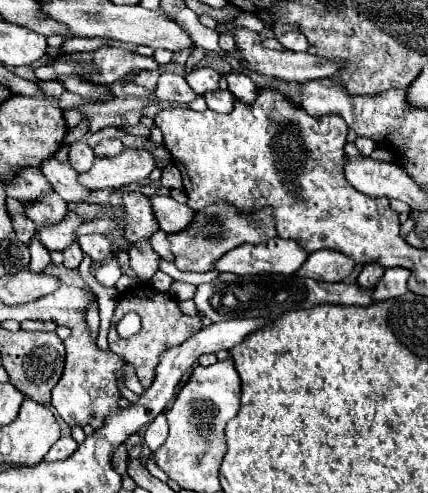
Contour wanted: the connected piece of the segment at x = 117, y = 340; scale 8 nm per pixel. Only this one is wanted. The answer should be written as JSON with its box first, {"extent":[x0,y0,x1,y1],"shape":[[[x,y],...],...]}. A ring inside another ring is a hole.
{"extent":[109,282,203,388],"shape":[[[143,282],[143,284],[139,284],[139,288],[129,290],[127,294],[123,294],[119,298],[115,314],[111,318],[111,328],[109,328],[109,350],[123,356],[127,362],[131,362],[135,366],[137,378],[143,384],[143,388],[149,388],[151,380],[155,378],[155,368],[159,364],[161,352],[165,352],[171,346],[183,344],[187,338],[197,334],[201,328],[203,328],[203,324],[201,324],[199,314],[197,316],[183,314],[179,310],[179,302],[171,294],[159,292],[149,282]],[[127,312],[137,312],[141,316],[141,330],[131,338],[121,338],[115,328],[117,328],[119,318],[123,318]]]}

